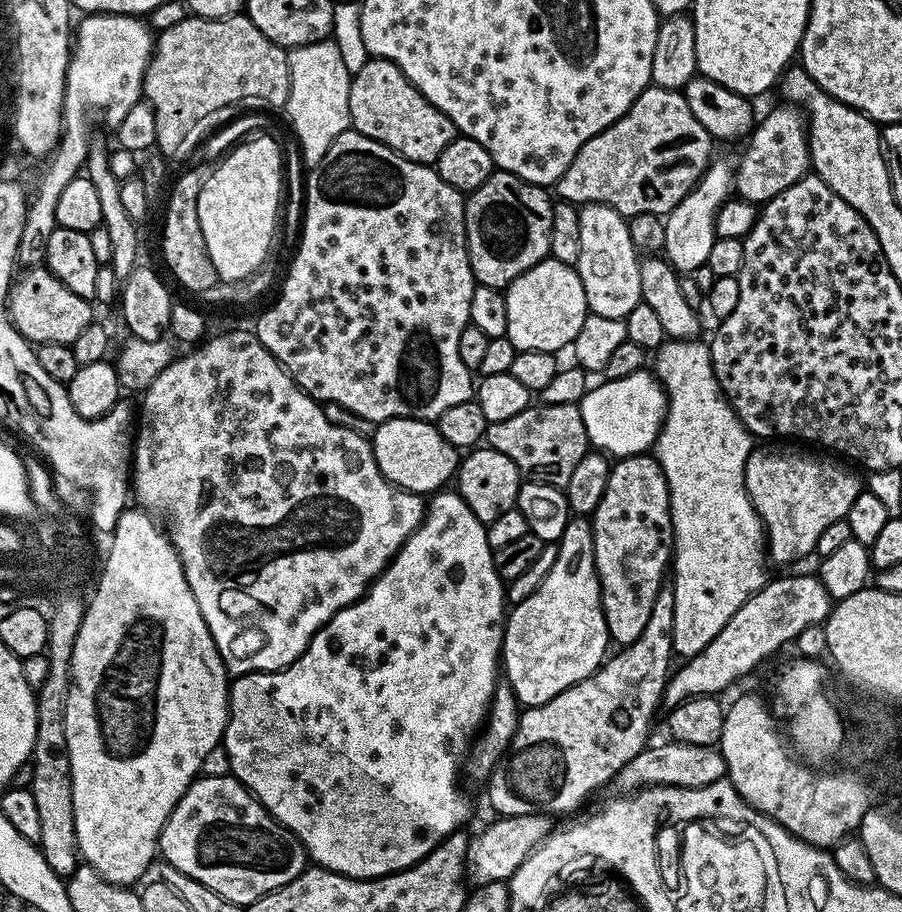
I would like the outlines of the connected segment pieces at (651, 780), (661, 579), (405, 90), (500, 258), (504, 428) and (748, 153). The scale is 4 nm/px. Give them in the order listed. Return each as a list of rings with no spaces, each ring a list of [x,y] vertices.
[[[669,739],[667,743],[656,745],[653,743],[651,746],[645,746],[639,754],[630,758],[630,762],[622,766],[622,770],[615,778],[614,788],[617,788],[617,793],[631,794],[639,792],[641,788],[650,788],[653,784],[697,788],[698,786],[710,786],[710,782],[725,779],[728,767],[719,747],[694,746],[673,739]]]
[[[655,455],[626,456],[612,464],[606,494],[602,494],[602,502],[598,502],[595,512],[591,513],[590,523],[594,538],[594,562],[600,579],[600,597],[609,637],[615,643],[617,640],[620,646],[633,644],[638,634],[646,630],[646,622],[650,622],[654,598],[658,598],[658,590],[666,583],[664,571],[669,571],[674,556],[668,483]]]
[[[365,59],[360,69],[355,69],[350,86],[350,118],[351,127],[366,138],[376,140],[387,148],[393,148],[415,164],[435,165],[438,154],[450,146],[458,133],[456,128],[431,104],[394,62]]]
[[[493,171],[492,177],[478,190],[467,197],[464,205],[464,233],[468,239],[468,257],[472,275],[477,284],[491,288],[507,289],[526,270],[530,270],[539,260],[550,253],[550,222],[552,221],[553,197],[548,197],[549,189],[539,184],[531,184],[509,172]]]
[[[533,403],[522,414],[506,418],[506,422],[494,422],[487,425],[487,447],[506,454],[514,466],[518,466],[525,481],[542,482],[555,488],[566,487],[574,475],[578,462],[590,450],[586,422],[582,422],[579,403],[564,405],[546,405]]]
[[[781,104],[782,106],[770,111],[760,122],[753,127],[751,134],[747,137],[746,144],[749,148],[745,150],[744,157],[734,168],[734,192],[741,200],[748,200],[751,204],[763,206],[767,200],[782,194],[786,186],[794,186],[794,182],[801,180],[803,176],[809,175],[810,161],[808,159],[807,123],[803,113],[794,106]]]

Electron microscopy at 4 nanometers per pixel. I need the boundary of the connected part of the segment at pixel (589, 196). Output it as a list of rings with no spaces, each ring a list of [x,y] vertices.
[[[649,86],[638,94],[638,98],[605,132],[599,132],[590,138],[574,154],[570,166],[555,182],[554,192],[561,201],[571,202],[577,206],[586,204],[609,204],[618,214],[626,218],[638,215],[640,212],[663,217],[672,212],[686,194],[703,178],[708,165],[714,159],[712,153],[714,141],[712,136],[690,114],[690,106],[686,102],[683,91],[674,88],[657,88]]]

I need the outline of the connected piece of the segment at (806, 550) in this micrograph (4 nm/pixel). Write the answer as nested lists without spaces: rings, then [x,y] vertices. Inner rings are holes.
[[[753,447],[746,462],[744,485],[764,523],[771,563],[773,560],[776,564],[792,564],[803,556],[811,557],[822,530],[830,522],[845,519],[850,506],[854,506],[854,498],[862,491],[862,480],[847,468],[847,463],[836,460],[803,456],[792,448]]]

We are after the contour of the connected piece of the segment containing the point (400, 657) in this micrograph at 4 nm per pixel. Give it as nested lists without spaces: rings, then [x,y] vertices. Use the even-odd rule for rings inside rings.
[[[441,490],[427,501],[424,520],[416,527],[414,534],[406,538],[398,554],[384,567],[383,572],[369,584],[368,591],[359,600],[330,617],[290,667],[280,668],[277,672],[251,672],[231,681],[228,725],[224,728],[222,741],[230,758],[231,775],[251,790],[257,802],[283,828],[289,828],[304,843],[309,861],[315,867],[350,878],[373,880],[414,866],[448,835],[465,827],[472,804],[467,794],[456,788],[456,756],[452,752],[463,753],[473,737],[481,731],[498,683],[496,672],[498,676],[506,623],[506,584],[494,570],[493,551],[486,525],[474,518],[474,510],[466,506],[460,493]]]

